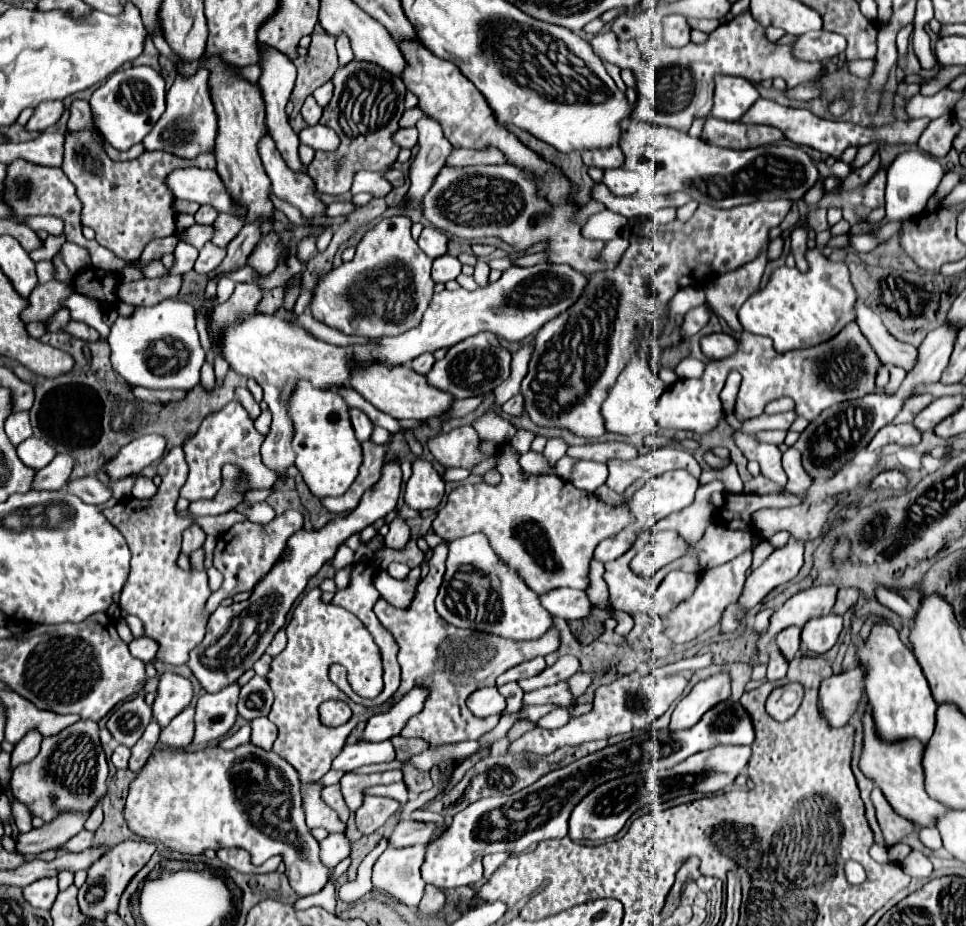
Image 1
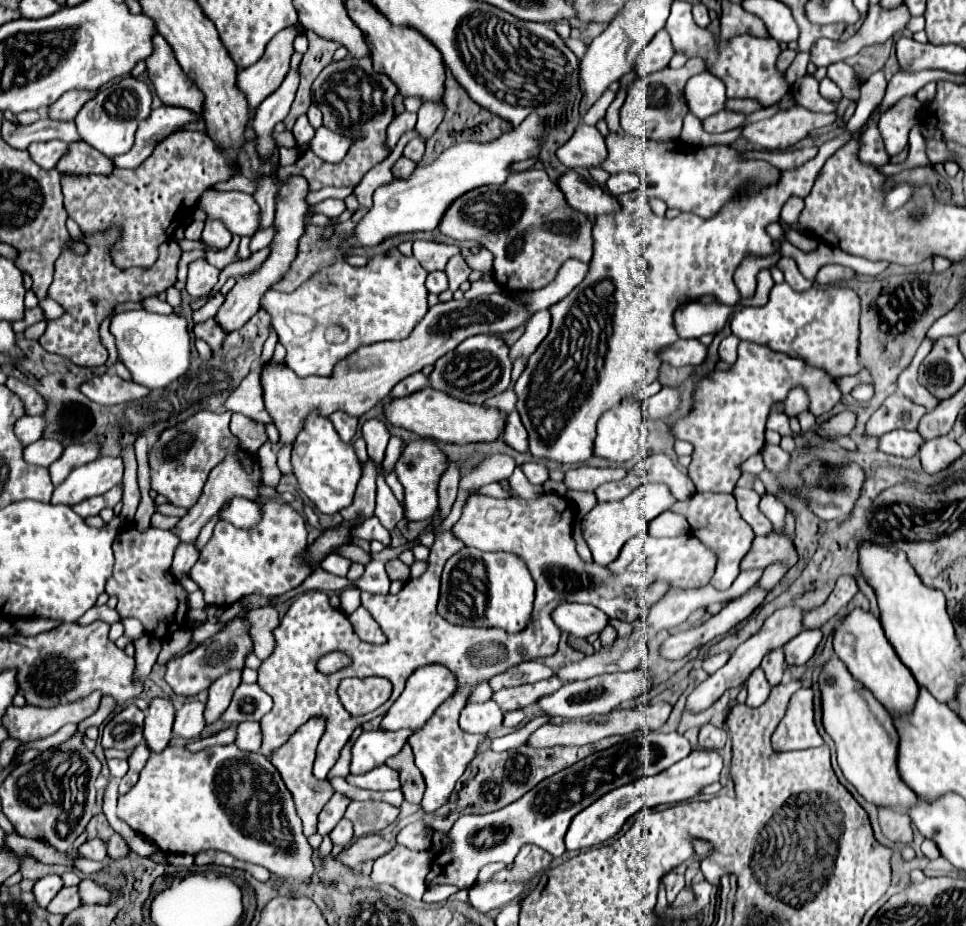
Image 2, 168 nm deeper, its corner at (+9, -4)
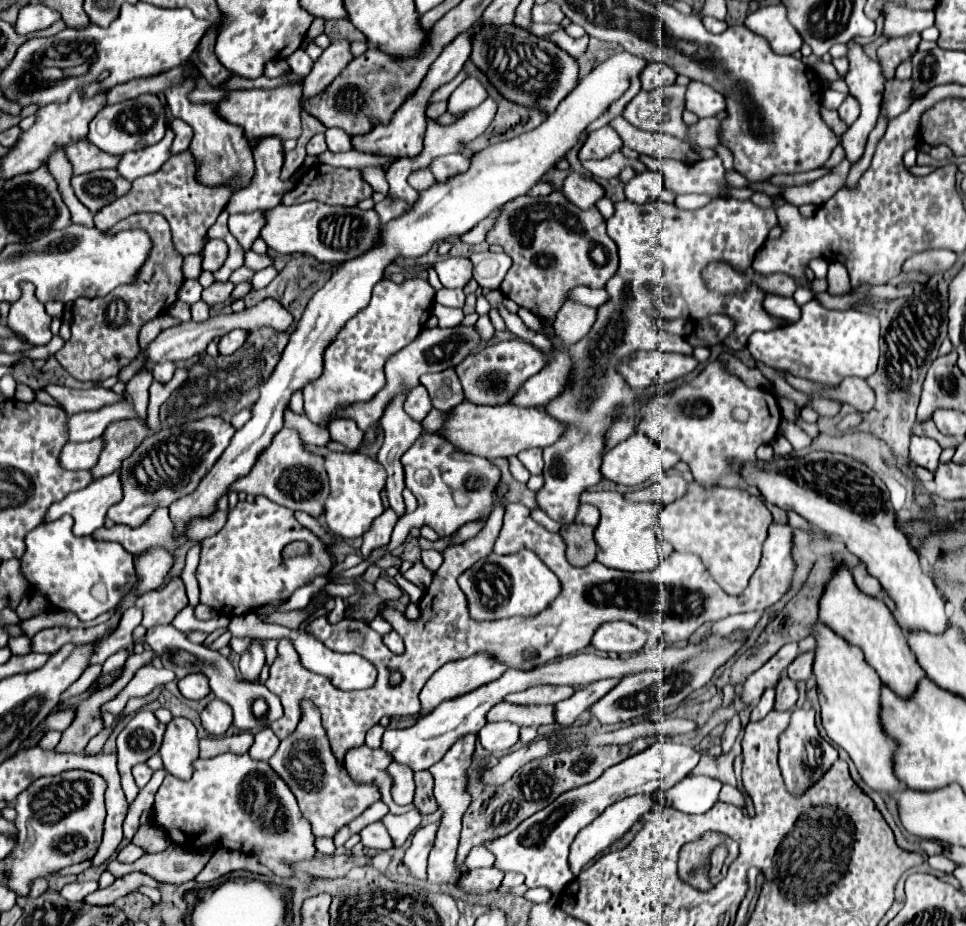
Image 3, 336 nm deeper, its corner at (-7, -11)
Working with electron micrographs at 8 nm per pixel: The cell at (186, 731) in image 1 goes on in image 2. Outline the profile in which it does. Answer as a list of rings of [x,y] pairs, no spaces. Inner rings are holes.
[[[186,701],[182,709],[176,713],[174,721],[174,735],[180,735],[188,741],[198,739],[202,729],[206,727],[204,723],[204,709],[206,705],[200,701]]]

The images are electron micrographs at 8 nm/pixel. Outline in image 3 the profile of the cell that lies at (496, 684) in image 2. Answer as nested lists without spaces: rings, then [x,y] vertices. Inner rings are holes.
[[[532,686],[522,692],[508,694],[504,700],[512,704],[558,704],[560,700],[566,700],[574,694],[572,686]]]

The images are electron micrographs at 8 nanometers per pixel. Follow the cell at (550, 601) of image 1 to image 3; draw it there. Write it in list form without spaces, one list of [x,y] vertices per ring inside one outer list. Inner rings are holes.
[[[628,622],[600,624],[592,636],[592,646],[604,652],[616,652],[620,656],[638,652],[648,640],[648,634]]]

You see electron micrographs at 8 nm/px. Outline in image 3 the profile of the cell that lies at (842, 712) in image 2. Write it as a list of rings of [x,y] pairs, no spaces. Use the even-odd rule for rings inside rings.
[[[818,622],[816,628],[814,628],[814,636],[818,640],[814,674],[816,674],[816,682],[818,682],[818,698],[820,698],[820,706],[822,706],[822,726],[824,726],[826,734],[840,748],[844,748],[850,754],[850,758],[852,758],[854,766],[858,768],[862,780],[872,790],[884,792],[884,794],[890,794],[890,796],[900,794],[904,790],[904,786],[898,780],[898,776],[894,776],[894,760],[892,760],[892,756],[896,754],[898,742],[884,732],[884,726],[882,726],[882,720],[880,720],[880,694],[882,694],[882,688],[884,688],[880,676],[874,672],[874,668],[864,664],[864,656],[862,656],[860,648],[850,646],[844,638],[836,636],[828,626]]]

